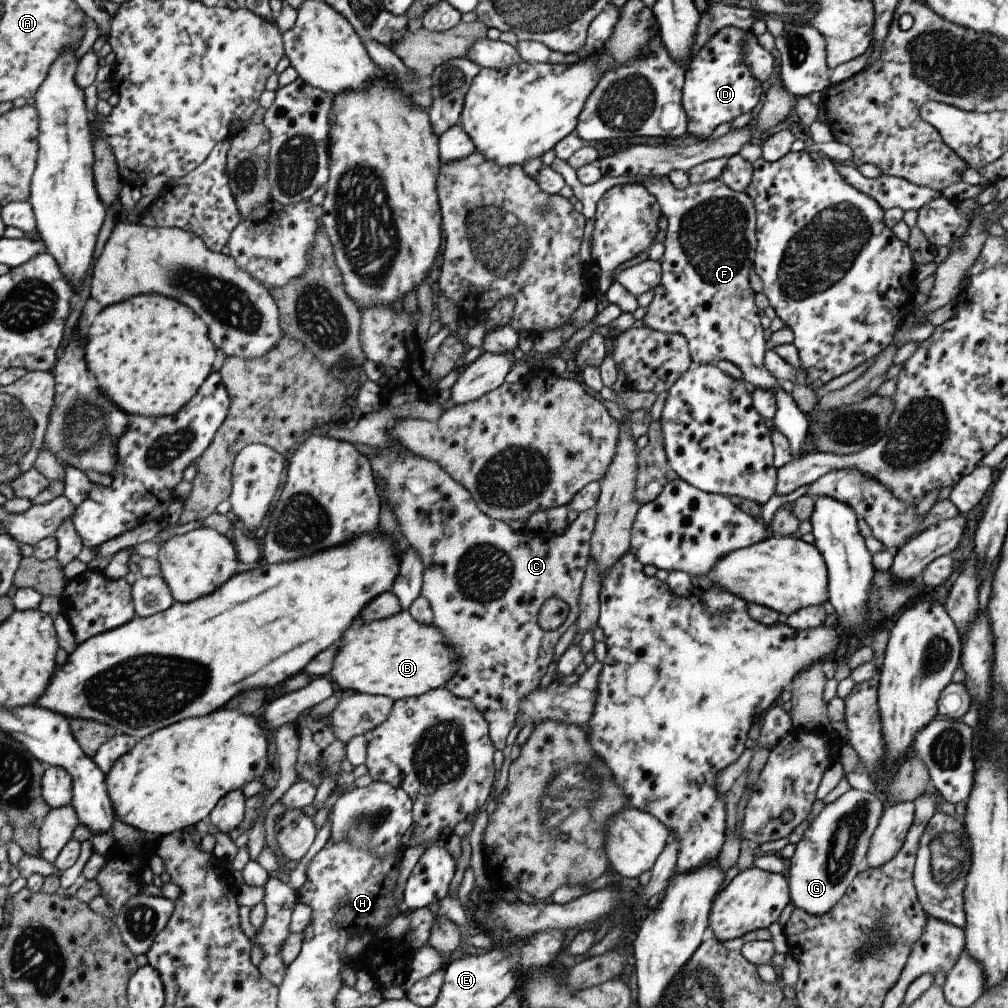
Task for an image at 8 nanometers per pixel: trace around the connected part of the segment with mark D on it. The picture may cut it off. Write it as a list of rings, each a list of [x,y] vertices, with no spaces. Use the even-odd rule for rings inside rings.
[[[735,26],[721,27],[688,64],[681,99],[687,114],[687,132],[698,141],[708,140],[720,124],[752,112],[762,98],[762,83],[752,76],[750,66],[744,62],[744,36],[746,31]]]

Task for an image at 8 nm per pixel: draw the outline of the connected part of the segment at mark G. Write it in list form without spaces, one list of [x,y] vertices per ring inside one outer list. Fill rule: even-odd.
[[[851,788],[810,822],[794,856],[787,860],[790,900],[797,908],[810,916],[824,916],[842,900],[854,877],[868,869],[866,852],[885,807],[875,794]]]

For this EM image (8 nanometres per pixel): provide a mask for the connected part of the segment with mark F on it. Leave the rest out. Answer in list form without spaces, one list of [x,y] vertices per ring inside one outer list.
[[[629,176],[630,180],[640,180],[638,186],[646,188],[656,196],[661,214],[668,222],[666,239],[663,244],[665,251],[661,258],[662,276],[658,287],[654,289],[654,297],[647,306],[646,315],[642,318],[646,328],[665,333],[682,334],[688,341],[691,359],[702,364],[728,360],[740,368],[743,380],[750,388],[766,388],[776,396],[777,411],[774,415],[774,428],[782,432],[788,442],[794,459],[802,457],[802,444],[808,434],[809,416],[804,414],[794,397],[787,394],[779,385],[778,380],[764,366],[767,340],[764,329],[760,325],[759,309],[755,303],[755,292],[750,287],[750,268],[757,249],[756,222],[757,214],[754,201],[745,192],[738,192],[726,186],[716,178],[702,184],[689,184],[684,189],[677,189],[668,176]]]

